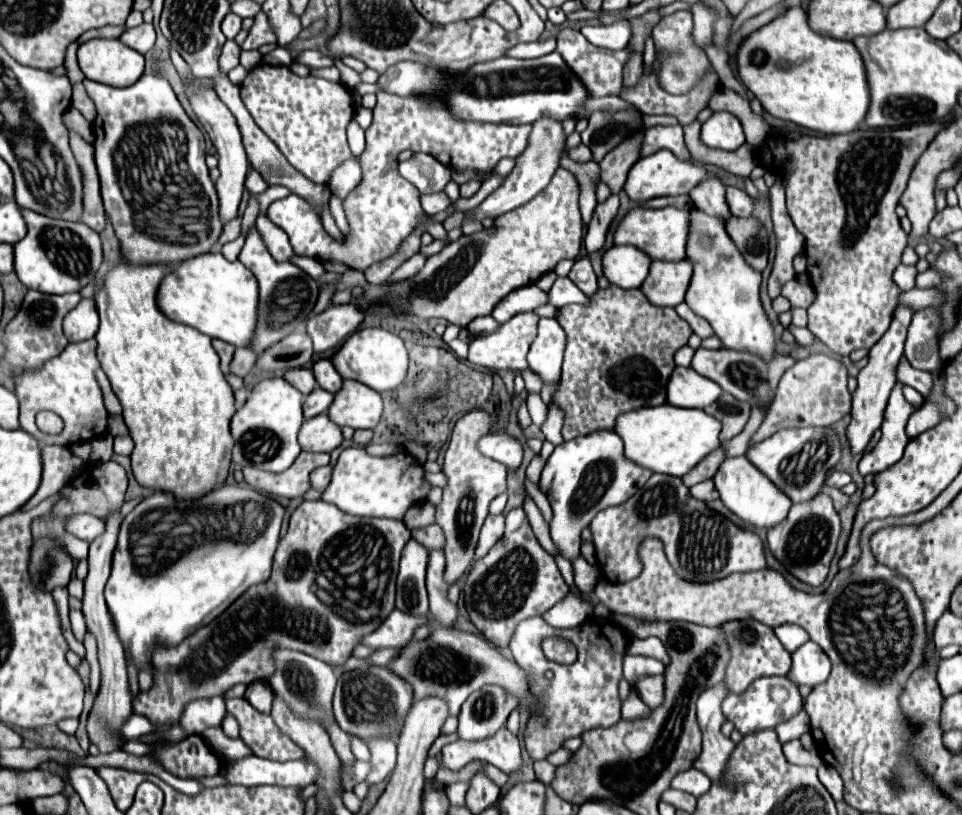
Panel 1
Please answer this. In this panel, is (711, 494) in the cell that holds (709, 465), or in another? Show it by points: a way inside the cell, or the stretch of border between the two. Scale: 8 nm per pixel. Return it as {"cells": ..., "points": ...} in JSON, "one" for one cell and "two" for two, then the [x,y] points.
{"cells":"two","points":[[689,489],[692,488],[692,486],[699,484],[700,482],[705,482],[706,480],[713,479]]}

